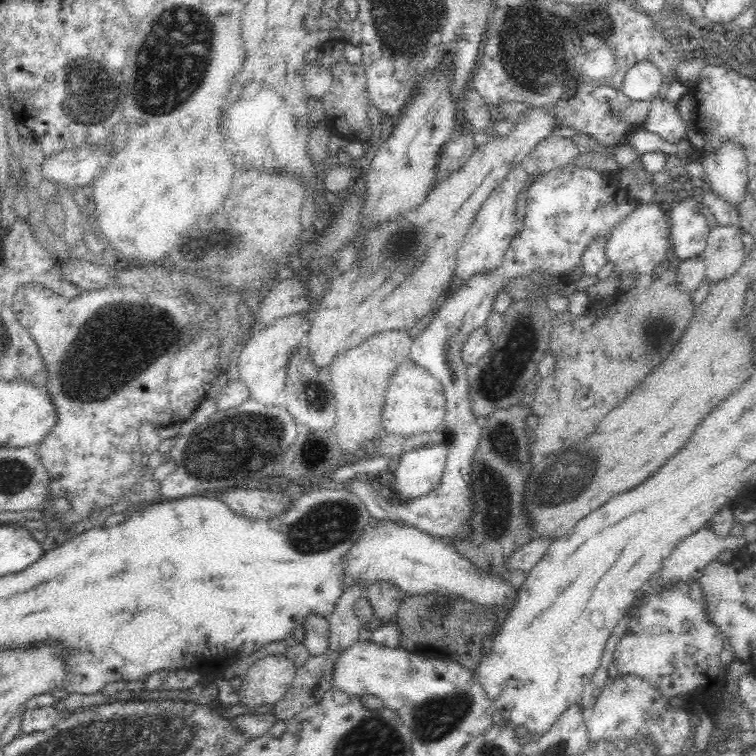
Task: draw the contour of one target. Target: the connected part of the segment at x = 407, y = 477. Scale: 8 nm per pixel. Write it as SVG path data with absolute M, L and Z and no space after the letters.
M436 444L406 452L402 456L395 470L395 485L403 501L424 498L434 490L444 472L447 450L444 444Z

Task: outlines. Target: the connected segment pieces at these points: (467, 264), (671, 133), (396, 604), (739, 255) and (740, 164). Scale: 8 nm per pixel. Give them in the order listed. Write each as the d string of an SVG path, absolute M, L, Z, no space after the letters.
M521 163L514 164L512 170L506 174L506 178L484 202L484 206L480 207L462 243L462 248L459 248L457 252L455 284L465 283L480 273L492 273L502 266L506 249L519 229L518 222L516 222L517 196L525 190L524 184L528 181L528 176L521 167Z
M654 99L651 102L650 116L644 130L658 134L664 142L674 144L685 140L686 128L672 103Z
M385 580L372 582L366 598L373 607L373 616L384 622L396 616L402 604L402 592L398 586Z
M712 223L702 254L705 278L716 282L732 276L742 266L745 255L740 239L740 227Z
M734 141L723 142L715 153L702 156L701 165L703 167L703 178L706 178L710 185L710 191L722 197L729 203L739 216L739 206L742 200L749 193L749 164L745 155L745 149Z

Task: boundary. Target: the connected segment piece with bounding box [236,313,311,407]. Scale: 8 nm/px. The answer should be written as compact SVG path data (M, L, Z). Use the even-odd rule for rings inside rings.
M303 313L288 315L274 321L274 324L261 328L250 336L249 340L236 354L238 359L238 378L244 383L244 387L250 391L250 398L266 405L266 407L282 406L282 392L286 382L286 362L290 350L294 350L298 344L305 342L311 325Z

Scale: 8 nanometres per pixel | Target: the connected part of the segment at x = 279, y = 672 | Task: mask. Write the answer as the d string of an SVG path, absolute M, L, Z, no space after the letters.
M284 654L258 659L243 677L239 700L254 708L274 706L290 690L296 671L296 665Z

